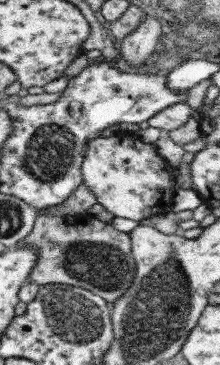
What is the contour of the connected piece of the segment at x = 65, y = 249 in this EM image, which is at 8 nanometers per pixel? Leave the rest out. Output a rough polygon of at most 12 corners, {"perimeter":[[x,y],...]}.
{"perimeter":[[86,213],[39,215],[27,282],[112,304],[135,277],[129,234]]}

